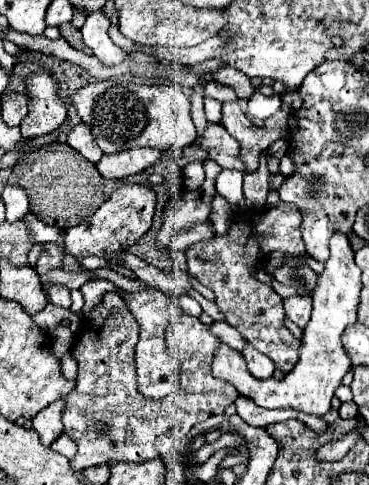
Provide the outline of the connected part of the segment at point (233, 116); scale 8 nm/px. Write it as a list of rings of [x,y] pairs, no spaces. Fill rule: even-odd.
[[[222,104],[222,124],[228,130],[232,138],[240,142],[240,154],[242,160],[248,164],[248,168],[256,170],[260,152],[268,148],[274,140],[284,138],[288,134],[288,114],[277,112],[268,122],[268,126],[254,126],[248,116],[242,112],[240,104]]]

